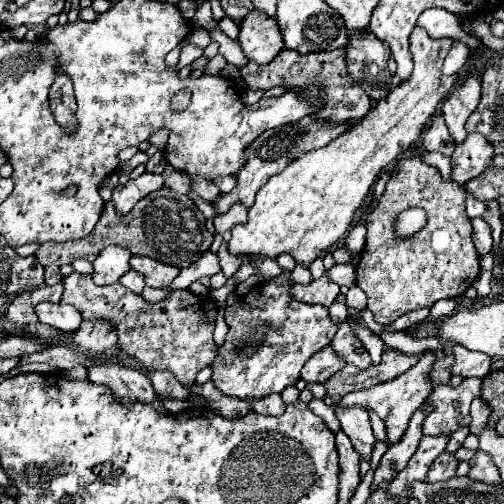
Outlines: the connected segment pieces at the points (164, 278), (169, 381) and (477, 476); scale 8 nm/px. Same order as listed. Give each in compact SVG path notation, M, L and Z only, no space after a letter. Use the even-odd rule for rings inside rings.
M132 256L130 258L130 266L134 270L142 272L146 276L146 284L152 286L152 288L166 288L166 286L170 286L170 282L180 272L180 268L176 268L176 266L168 266L168 264L162 264L158 260L144 258L144 256Z
M154 372L154 374L148 374L154 390L162 396L162 398L174 398L174 400L186 400L190 398L190 390L184 388L182 384L178 384L178 380L170 374L170 372Z
M478 450L472 458L470 458L470 472L468 476L472 480L482 480L482 482L500 482L502 478L498 476L498 468L492 464L490 456L482 450Z

